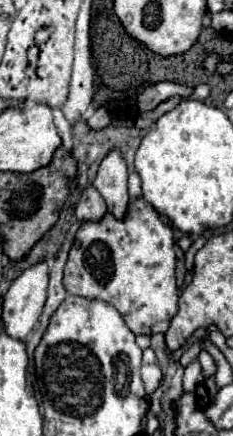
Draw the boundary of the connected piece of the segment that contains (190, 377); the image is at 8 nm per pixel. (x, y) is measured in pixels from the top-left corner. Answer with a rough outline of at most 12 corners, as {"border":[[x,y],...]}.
{"border":[[191,361],[185,367],[183,389],[195,391],[201,377],[199,361]]}

